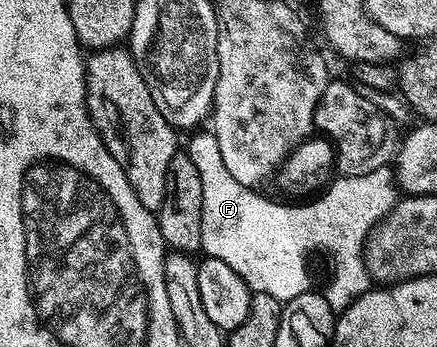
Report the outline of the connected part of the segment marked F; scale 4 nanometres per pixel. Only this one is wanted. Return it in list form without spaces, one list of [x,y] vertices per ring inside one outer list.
[[[217,152],[210,158],[193,158],[195,168],[199,168],[199,180],[203,180],[203,220],[201,221],[201,250],[208,257],[217,257],[243,278],[254,295],[268,290],[301,290],[307,288],[311,279],[309,266],[305,263],[308,250],[329,250],[329,258],[333,261],[335,271],[328,279],[333,290],[350,290],[353,299],[360,293],[357,286],[337,286],[337,282],[371,282],[365,267],[365,244],[369,240],[369,232],[388,214],[399,201],[399,190],[395,178],[388,169],[372,171],[357,178],[338,177],[333,187],[320,195],[317,206],[269,206],[269,202],[261,202],[261,198],[253,198],[253,194],[245,194],[241,184],[227,170],[223,156]]]

